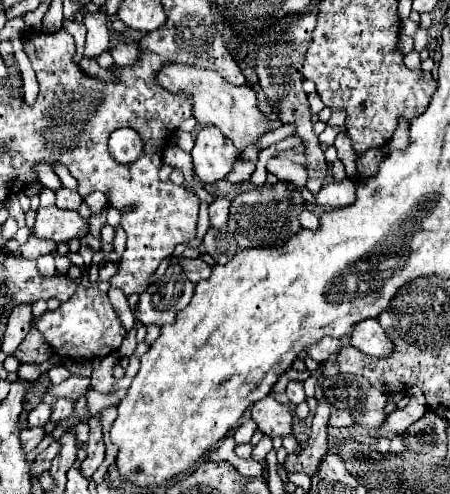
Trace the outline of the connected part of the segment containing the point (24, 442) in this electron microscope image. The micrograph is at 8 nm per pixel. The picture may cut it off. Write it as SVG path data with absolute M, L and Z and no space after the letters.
M32 427L32 429L24 429L20 431L20 445L22 445L22 453L30 453L44 437L44 429L42 427Z

